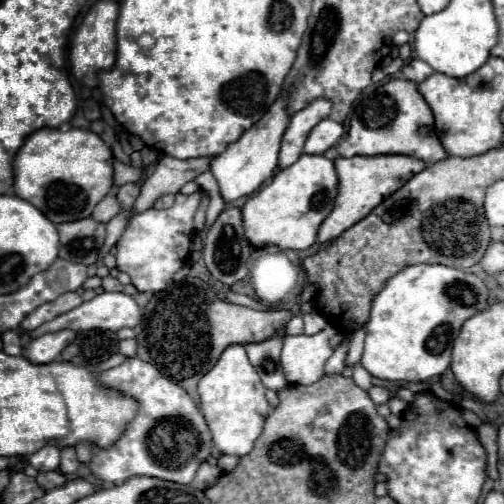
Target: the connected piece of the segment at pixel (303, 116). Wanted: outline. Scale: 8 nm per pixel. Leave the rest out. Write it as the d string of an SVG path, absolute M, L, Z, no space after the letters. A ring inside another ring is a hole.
M315 99L313 103L309 103L305 109L297 111L291 121L289 127L285 131L285 137L281 141L281 153L279 153L279 167L289 167L293 165L301 153L303 153L303 145L307 141L307 135L311 133L311 129L325 117L329 117L333 103L329 99Z

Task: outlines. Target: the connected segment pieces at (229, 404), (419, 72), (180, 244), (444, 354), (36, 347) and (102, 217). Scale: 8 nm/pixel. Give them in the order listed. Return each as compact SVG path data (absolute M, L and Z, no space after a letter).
M229 345L219 357L217 365L201 377L197 391L201 399L201 411L211 429L217 451L235 457L249 455L253 451L255 439L263 431L265 417L269 415L271 407L265 399L265 385L261 385L257 371L249 363L245 347Z
M413 57L409 63L405 63L405 65L403 65L401 73L403 73L403 77L405 77L405 79L415 81L415 83L421 83L421 81L425 81L429 75L433 75L435 71L433 71L425 61L421 61L421 59Z
M203 189L181 195L177 193L173 207L169 209L147 209L145 213L135 215L125 233L117 241L117 269L131 277L131 283L139 291L163 291L171 283L171 277L185 265L191 245L193 215L203 199Z
M409 265L393 275L375 295L371 319L365 325L365 351L361 365L375 377L387 381L419 383L443 375L451 365L451 349L461 325L473 313L487 307L485 283L461 269L447 265Z
M63 329L57 333L47 333L41 337L31 339L25 345L25 357L35 363L35 365L43 365L43 363L53 363L59 359L61 351L75 339L75 331Z
M113 187L109 193L107 193L107 197L95 207L95 211L93 211L93 219L95 221L99 221L99 223L109 223L117 213L119 213L119 203L117 203L117 187Z

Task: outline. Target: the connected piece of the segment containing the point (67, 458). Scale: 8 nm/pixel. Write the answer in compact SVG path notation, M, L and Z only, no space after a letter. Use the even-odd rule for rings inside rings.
M63 447L61 449L61 467L59 467L61 473L71 475L77 471L77 467L79 467L79 461L75 457L75 447Z

